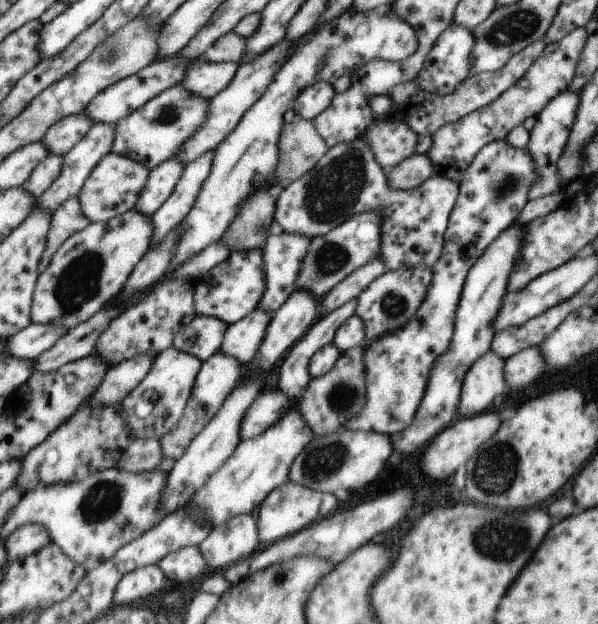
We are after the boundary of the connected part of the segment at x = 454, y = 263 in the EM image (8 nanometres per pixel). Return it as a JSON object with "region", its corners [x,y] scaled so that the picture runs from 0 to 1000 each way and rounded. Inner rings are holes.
{"region":[[[844,224],[818,228],[818,231],[806,237],[803,244],[798,245],[798,250],[791,253],[791,260],[786,263],[786,272],[779,272],[779,285],[771,285],[771,290],[768,292],[766,311],[763,313],[763,321],[756,329],[756,337],[753,338],[753,346],[749,346],[747,353],[747,364],[744,373],[741,375],[742,391],[739,393],[737,412],[732,413],[731,423],[721,429],[724,436],[722,455],[719,457],[717,468],[712,470],[711,482],[706,484],[704,494],[699,495],[697,506],[692,508],[692,513],[686,514],[682,521],[672,522],[672,529],[662,529],[662,532],[656,532],[656,535],[649,535],[649,538],[639,538],[639,542],[632,542],[630,546],[619,548],[615,554],[610,554],[609,550],[607,559],[610,561],[610,595],[614,596],[612,651],[595,670],[585,670],[585,676],[580,678],[575,686],[592,691],[625,691],[635,696],[657,697],[662,692],[676,689],[676,686],[686,679],[686,673],[689,673],[689,670],[692,670],[697,663],[696,651],[699,651],[699,644],[706,641],[709,622],[712,622],[716,606],[719,606],[719,593],[724,591],[724,587],[731,580],[731,574],[751,559],[751,554],[758,545],[759,508],[764,506],[766,482],[771,478],[771,468],[778,455],[779,444],[784,439],[784,433],[804,413],[804,407],[811,404],[811,399],[816,397],[816,394],[823,391],[823,388],[829,385],[829,381],[836,378],[844,367],[849,367],[871,343],[873,335],[876,335],[878,329],[883,327],[885,301],[886,296],[891,295],[893,288],[896,288],[896,284],[898,277],[893,272],[891,252],[885,245],[885,240],[870,240],[870,237],[860,237]]]}

